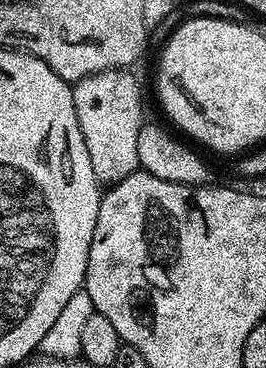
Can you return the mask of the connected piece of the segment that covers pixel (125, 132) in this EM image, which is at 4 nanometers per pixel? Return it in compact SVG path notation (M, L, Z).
M127 69L102 71L80 79L71 89L81 137L85 137L85 149L89 149L89 162L103 185L121 181L140 170L137 133L141 133L145 116L143 95L139 92L138 81L131 74Z

